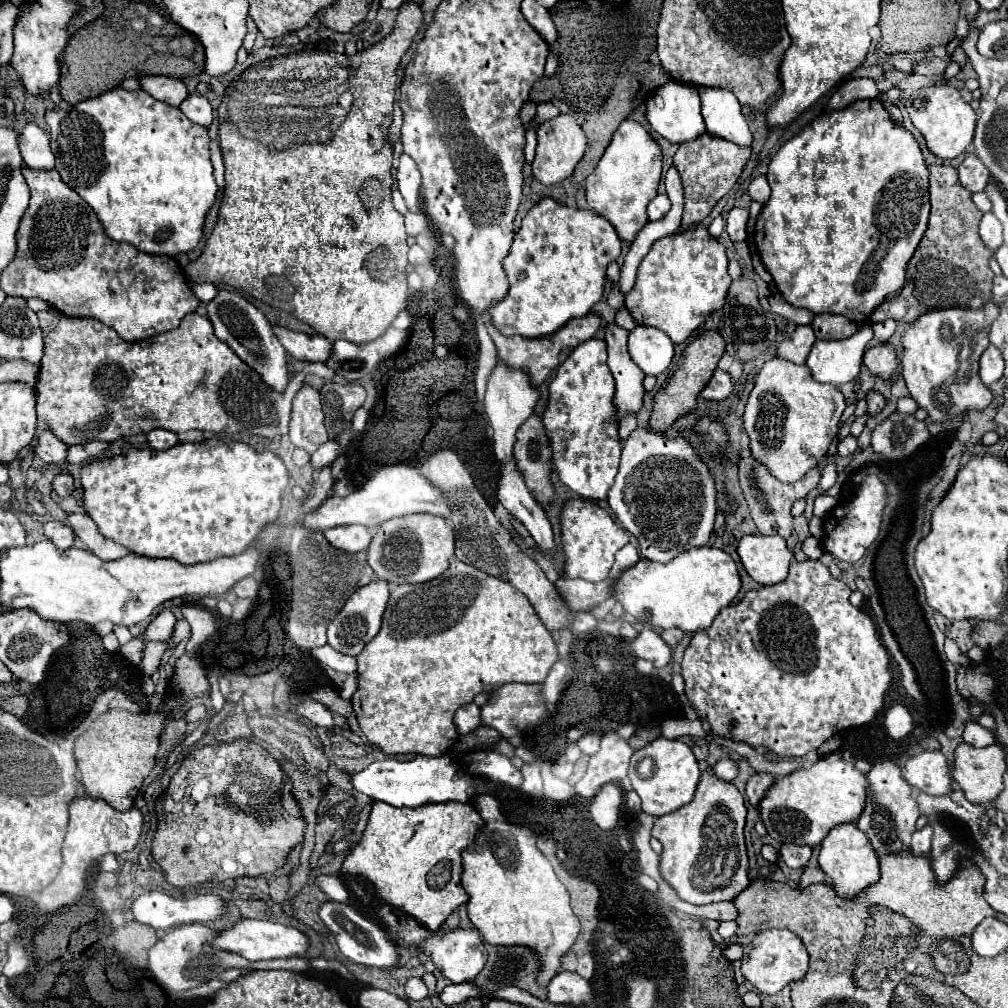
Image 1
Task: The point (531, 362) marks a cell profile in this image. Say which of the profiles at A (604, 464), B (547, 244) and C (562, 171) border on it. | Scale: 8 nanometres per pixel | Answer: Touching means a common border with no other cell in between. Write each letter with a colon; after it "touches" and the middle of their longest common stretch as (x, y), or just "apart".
A: touches (573, 349)
B: touches (535, 337)
C: apart

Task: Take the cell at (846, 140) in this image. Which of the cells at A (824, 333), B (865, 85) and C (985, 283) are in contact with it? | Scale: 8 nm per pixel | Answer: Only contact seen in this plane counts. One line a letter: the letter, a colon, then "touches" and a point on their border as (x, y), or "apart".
A: touches (838, 314)
B: touches (849, 104)
C: touches (906, 272)

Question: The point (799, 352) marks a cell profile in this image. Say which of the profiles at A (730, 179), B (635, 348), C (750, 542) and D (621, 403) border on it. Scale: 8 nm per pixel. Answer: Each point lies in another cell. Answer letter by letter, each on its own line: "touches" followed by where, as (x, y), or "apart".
A: apart
B: apart
C: apart
D: apart

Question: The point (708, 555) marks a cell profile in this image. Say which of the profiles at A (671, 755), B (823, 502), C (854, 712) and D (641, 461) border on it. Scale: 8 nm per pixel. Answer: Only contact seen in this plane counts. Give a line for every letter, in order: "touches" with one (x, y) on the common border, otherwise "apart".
A: apart
B: apart
C: touches (714, 619)
D: touches (676, 555)

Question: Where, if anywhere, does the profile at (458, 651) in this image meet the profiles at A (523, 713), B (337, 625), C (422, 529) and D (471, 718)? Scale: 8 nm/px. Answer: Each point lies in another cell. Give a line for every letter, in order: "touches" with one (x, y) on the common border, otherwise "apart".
A: touches (515, 682)
B: touches (380, 622)
C: touches (425, 581)
D: touches (454, 715)

